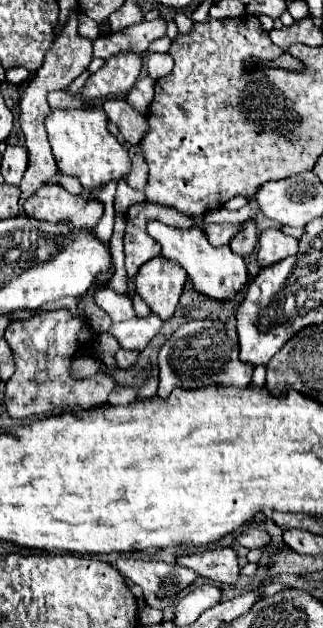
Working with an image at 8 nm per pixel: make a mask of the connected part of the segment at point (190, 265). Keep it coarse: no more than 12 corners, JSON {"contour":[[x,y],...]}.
{"contour":[[149,221],[165,259],[193,287],[233,299],[247,283],[243,257],[213,247],[201,225],[181,229]]}

